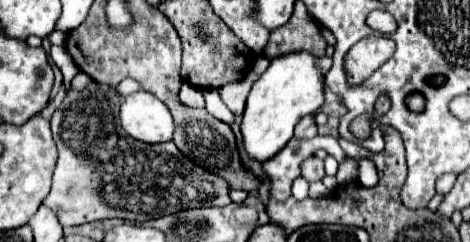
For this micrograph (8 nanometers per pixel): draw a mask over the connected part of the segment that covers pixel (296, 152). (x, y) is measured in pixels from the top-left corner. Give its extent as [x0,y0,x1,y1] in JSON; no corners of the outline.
[264,136,348,202]

